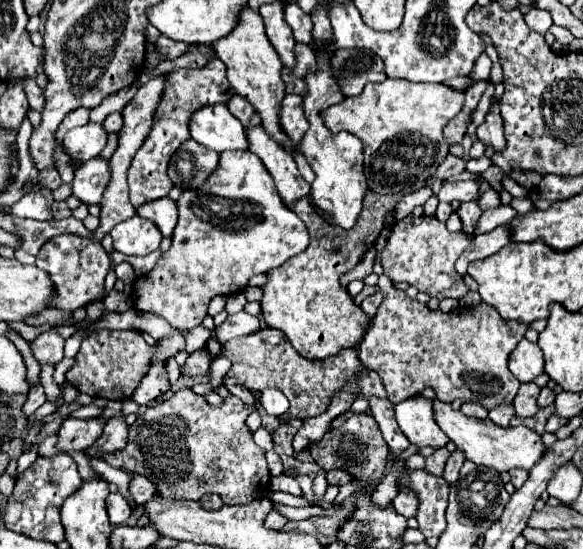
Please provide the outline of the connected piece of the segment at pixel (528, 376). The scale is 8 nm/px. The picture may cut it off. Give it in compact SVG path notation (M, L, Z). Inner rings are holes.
M524 338L510 354L508 368L520 382L532 382L536 376L544 374L544 354L540 346Z

